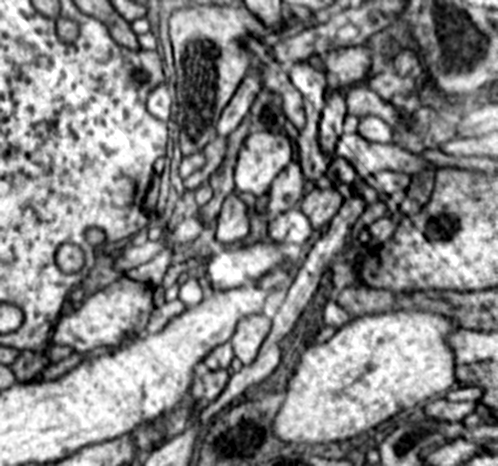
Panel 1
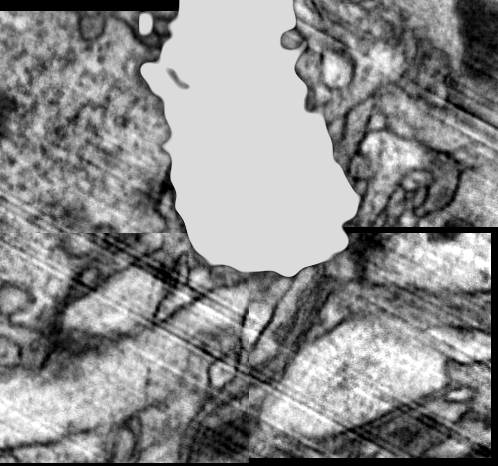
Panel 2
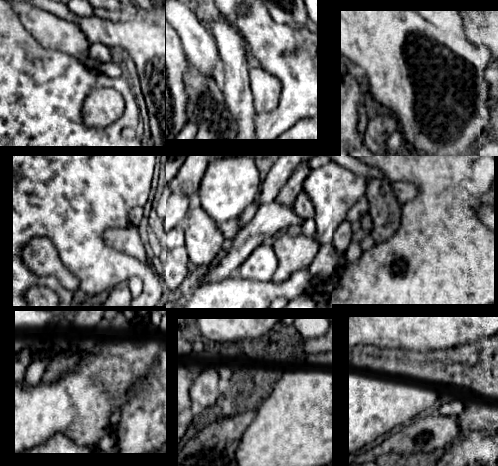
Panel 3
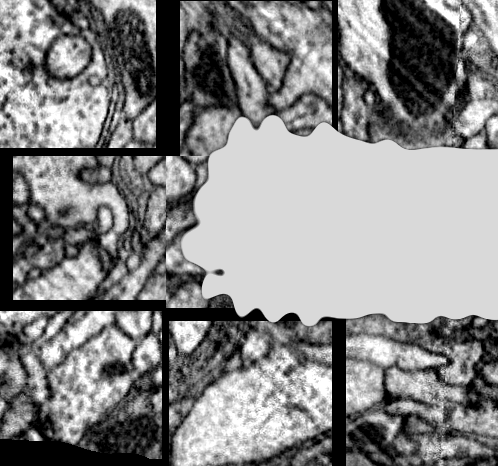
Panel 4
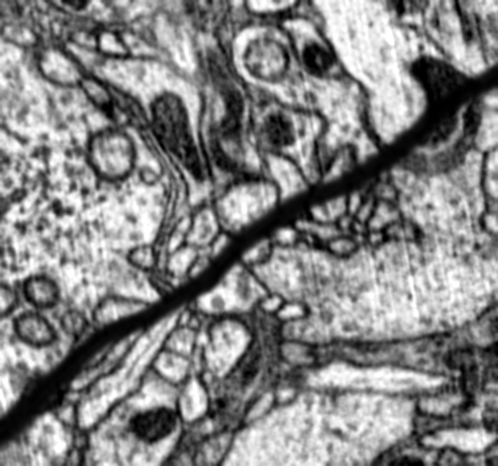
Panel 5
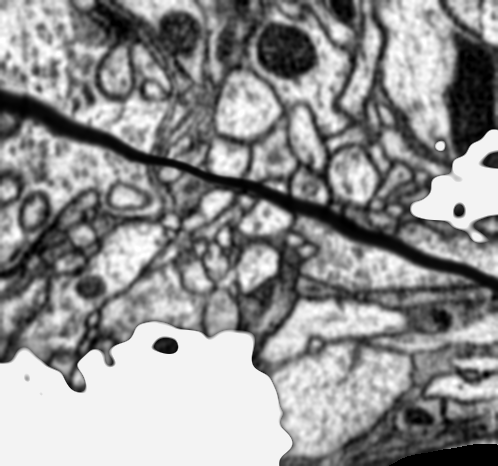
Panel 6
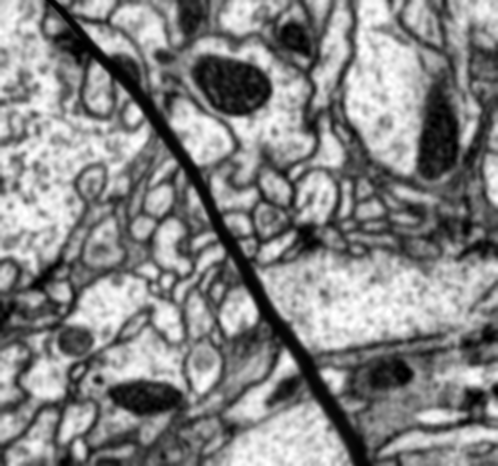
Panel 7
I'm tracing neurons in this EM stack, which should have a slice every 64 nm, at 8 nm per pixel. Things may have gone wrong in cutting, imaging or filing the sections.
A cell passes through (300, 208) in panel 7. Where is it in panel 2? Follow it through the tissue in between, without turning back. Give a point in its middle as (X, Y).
(392, 157)

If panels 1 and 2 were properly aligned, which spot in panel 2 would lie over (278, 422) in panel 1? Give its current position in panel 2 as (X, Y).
(274, 411)

